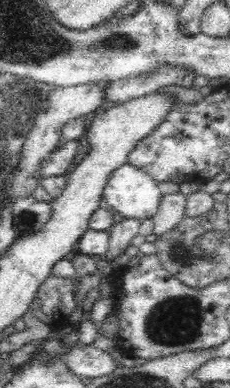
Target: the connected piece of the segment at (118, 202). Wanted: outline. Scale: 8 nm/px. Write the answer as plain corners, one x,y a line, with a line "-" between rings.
129,162
123,163
103,187
102,201
113,207
118,217
147,219
157,213
161,193
158,182

